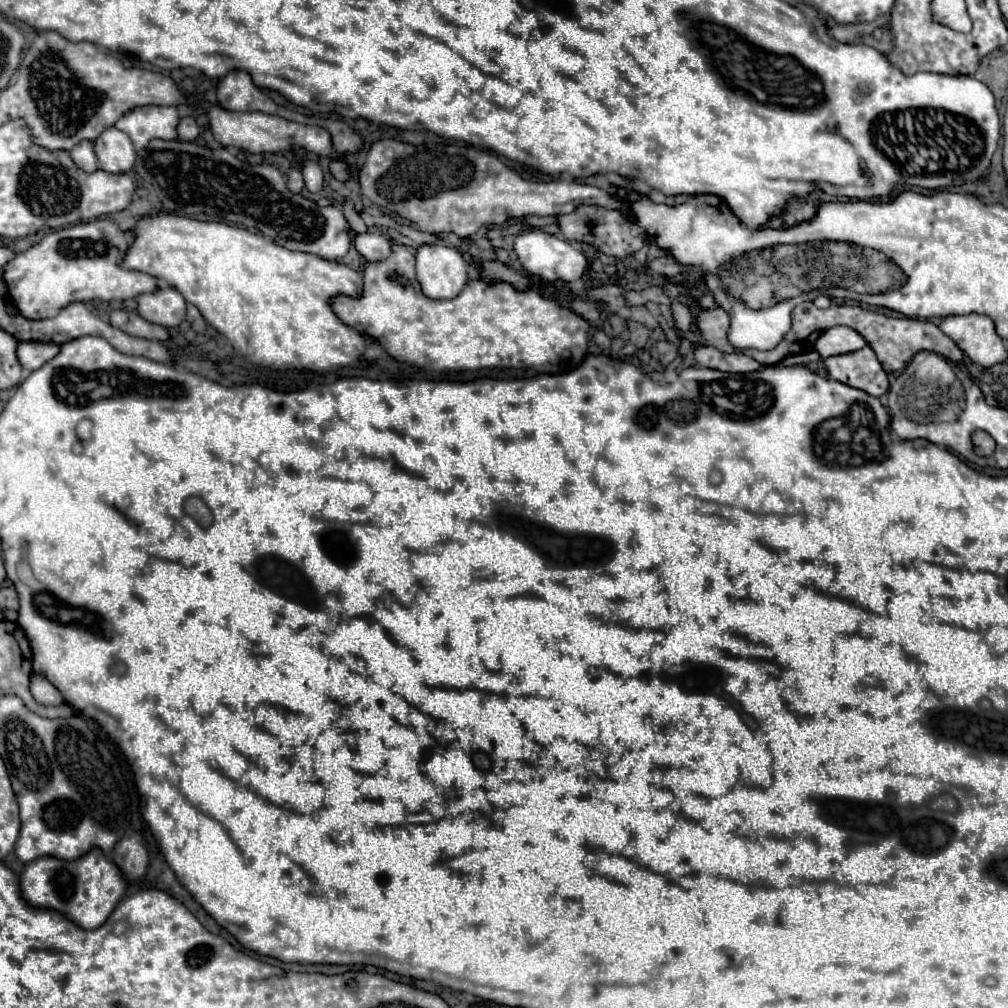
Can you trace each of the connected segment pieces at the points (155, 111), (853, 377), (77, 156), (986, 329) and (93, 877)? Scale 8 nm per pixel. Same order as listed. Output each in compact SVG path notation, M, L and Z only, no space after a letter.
M135 107L123 115L115 127L127 133L135 145L135 151L143 151L151 139L177 139L179 113L177 107Z
M863 347L847 355L827 357L825 365L835 381L861 389L873 397L881 397L889 389L887 373L883 371L871 347Z
M89 141L77 143L71 151L71 159L75 161L75 165L79 169L83 169L87 173L99 169L99 163L97 163L97 157L95 157L95 151L93 151L93 143L89 143Z
M971 313L945 317L939 329L951 337L973 363L981 367L993 367L1007 361L1005 339L997 335L993 319L987 315Z
M97 847L73 861L55 859L49 855L39 857L27 863L21 875L21 891L29 905L49 907L59 913L65 913L83 929L101 927L115 909L115 905L121 901L127 885L129 883L125 875L119 871L119 867L115 867L115 863L109 861L105 853Z

